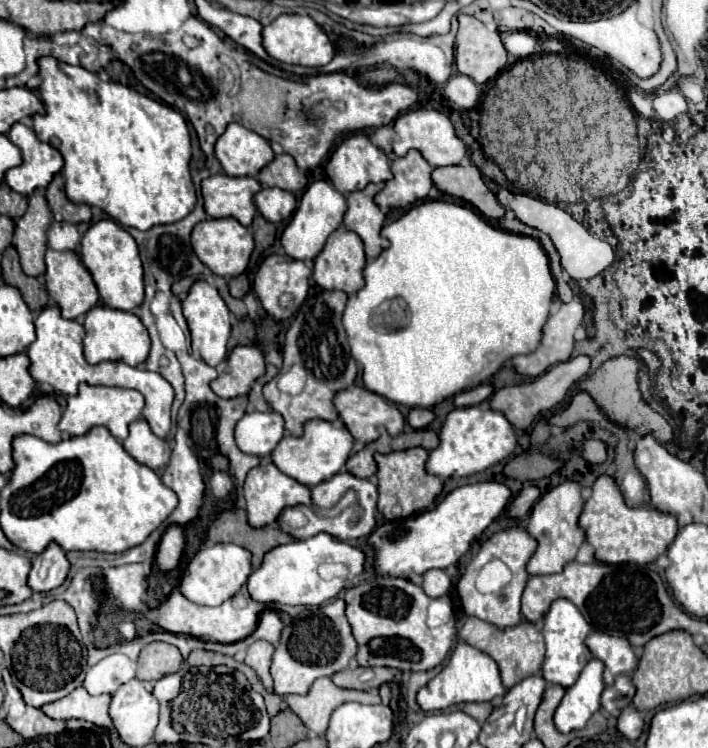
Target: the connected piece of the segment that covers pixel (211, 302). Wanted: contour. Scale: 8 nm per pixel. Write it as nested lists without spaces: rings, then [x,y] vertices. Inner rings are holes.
[[[196,281],[192,289],[188,291],[188,297],[182,301],[184,317],[190,327],[192,335],[192,351],[202,361],[206,361],[210,367],[220,365],[226,359],[228,353],[228,339],[230,339],[230,311],[222,297],[218,295],[218,289],[208,285],[206,281]]]

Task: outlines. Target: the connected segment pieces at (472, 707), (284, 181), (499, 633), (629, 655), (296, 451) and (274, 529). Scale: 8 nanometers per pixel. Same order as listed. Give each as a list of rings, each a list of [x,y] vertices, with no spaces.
[[[460,703],[460,705],[452,705],[450,711],[464,711],[466,715],[474,717],[480,725],[488,719],[488,715],[492,713],[492,703]]]
[[[286,153],[276,155],[272,163],[268,163],[260,175],[258,181],[262,187],[280,187],[290,193],[300,193],[306,189],[306,175],[296,167],[294,159]]]
[[[468,617],[462,627],[460,627],[460,639],[466,641],[468,645],[488,653],[500,667],[500,675],[502,675],[502,683],[506,689],[514,687],[516,683],[524,681],[530,675],[536,675],[540,671],[540,665],[544,661],[544,637],[542,633],[536,629],[534,623],[530,621],[522,621],[516,627],[506,627],[506,629],[498,629],[488,621],[482,621],[478,617]]]
[[[592,631],[586,639],[586,647],[592,651],[594,657],[604,661],[604,683],[612,685],[616,675],[634,673],[638,667],[638,657],[628,643],[628,639],[612,637],[602,631]]]
[[[308,421],[304,425],[302,437],[286,435],[278,447],[272,451],[272,461],[280,471],[292,475],[296,481],[306,487],[314,487],[316,483],[324,483],[324,479],[332,479],[332,475],[340,473],[352,453],[354,439],[346,427],[334,427],[330,421]]]
[[[246,509],[224,511],[208,529],[210,543],[236,543],[252,551],[252,565],[254,569],[260,567],[264,555],[284,543],[292,543],[294,537],[278,529],[278,525],[266,527],[252,527],[246,517]]]

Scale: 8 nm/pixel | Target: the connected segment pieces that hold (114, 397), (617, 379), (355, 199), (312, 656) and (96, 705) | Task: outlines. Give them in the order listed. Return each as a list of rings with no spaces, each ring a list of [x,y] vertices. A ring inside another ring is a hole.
[[[82,383],[78,393],[68,397],[68,407],[62,415],[60,431],[70,437],[76,437],[76,435],[86,435],[96,425],[104,425],[118,441],[124,441],[128,437],[130,423],[140,419],[142,409],[144,409],[144,397],[134,389]]]
[[[620,355],[620,357],[608,359],[606,363],[602,363],[592,375],[588,375],[580,383],[580,389],[586,391],[598,403],[598,407],[606,413],[606,417],[610,417],[618,425],[626,425],[626,427],[638,431],[640,435],[652,433],[660,443],[670,443],[674,439],[672,427],[668,425],[668,421],[662,415],[658,415],[642,399],[642,393],[640,393],[640,387],[638,387],[638,371],[640,371],[640,363],[638,363],[636,357]]]
[[[368,183],[366,189],[354,191],[348,195],[348,211],[344,215],[344,227],[358,233],[366,247],[366,257],[374,259],[388,247],[388,241],[382,239],[380,229],[384,225],[384,213],[374,203],[374,195],[380,191],[378,185]]]
[[[338,597],[332,603],[316,609],[304,609],[290,625],[284,627],[280,645],[272,657],[272,679],[276,695],[306,695],[318,677],[330,677],[348,667],[356,655],[356,639],[344,615],[344,601]]]
[[[76,687],[76,691],[72,691],[64,699],[44,705],[42,711],[52,719],[84,719],[98,727],[110,727],[112,725],[112,719],[108,715],[110,699],[112,695],[92,697],[84,687]]]

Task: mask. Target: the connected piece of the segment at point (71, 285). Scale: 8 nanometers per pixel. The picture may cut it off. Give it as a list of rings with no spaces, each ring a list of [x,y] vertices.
[[[48,247],[44,281],[46,281],[46,291],[48,291],[50,299],[56,301],[64,319],[76,319],[78,315],[84,315],[98,303],[98,289],[92,281],[90,271],[84,267],[84,263],[76,251],[56,251],[56,249]]]

